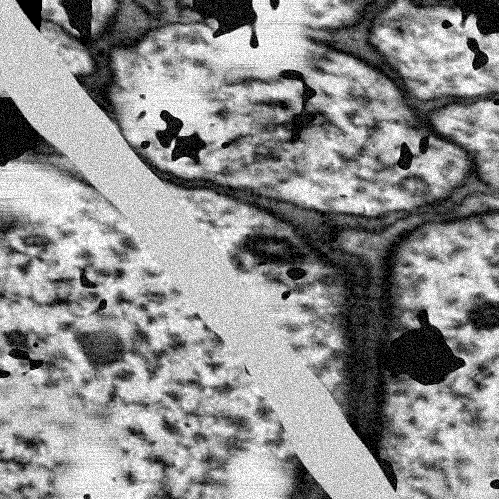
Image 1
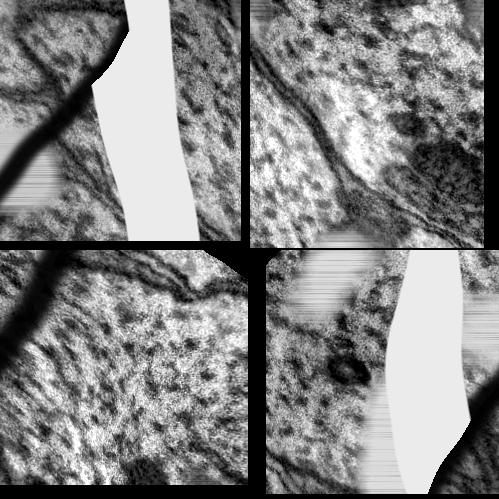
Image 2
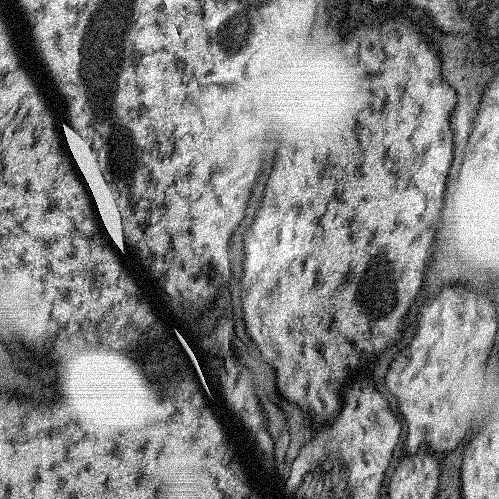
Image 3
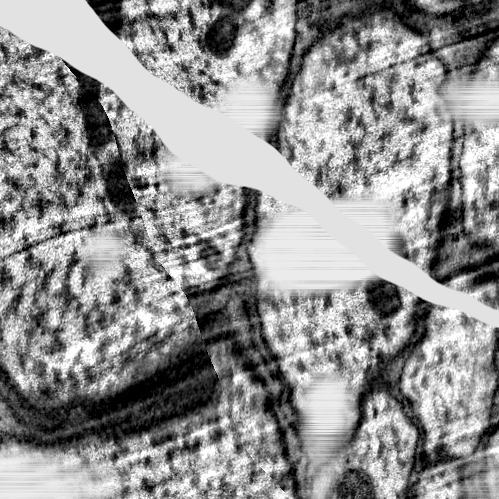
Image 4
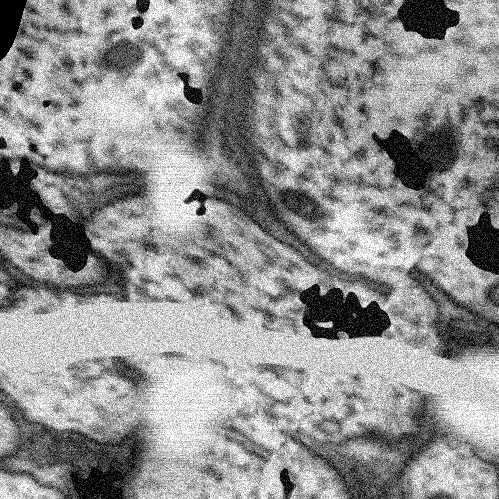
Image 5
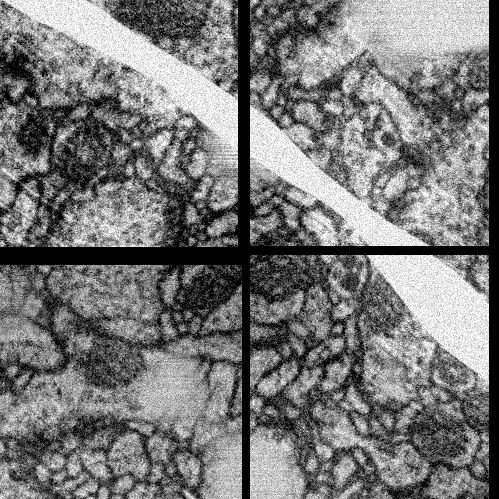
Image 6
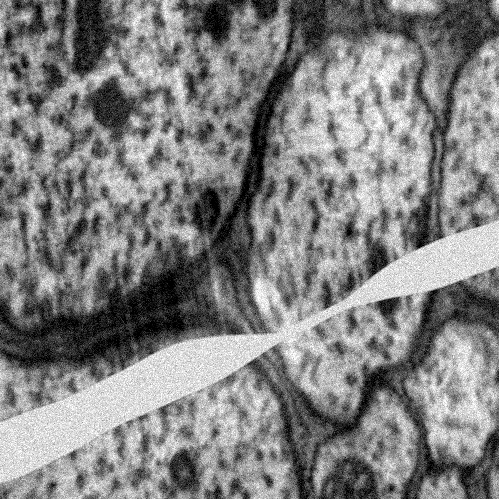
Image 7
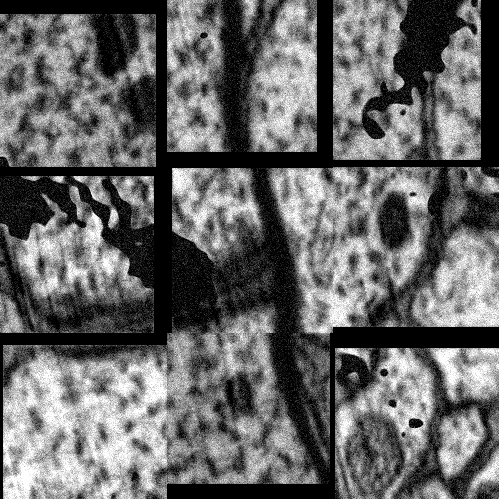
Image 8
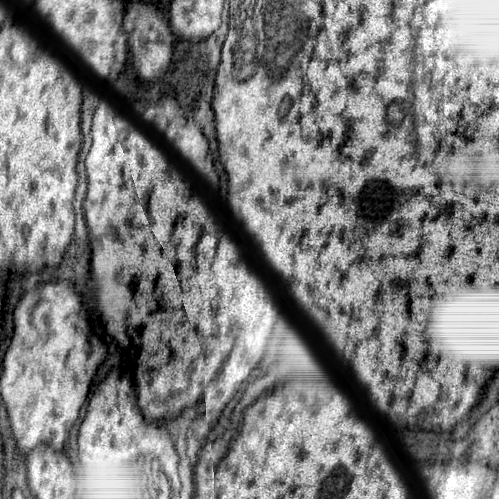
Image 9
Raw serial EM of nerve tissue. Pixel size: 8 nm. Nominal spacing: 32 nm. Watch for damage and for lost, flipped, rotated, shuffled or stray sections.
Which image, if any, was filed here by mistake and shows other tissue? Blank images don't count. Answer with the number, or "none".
6

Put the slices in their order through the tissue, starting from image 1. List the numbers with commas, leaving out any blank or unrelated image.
1, 9, 5, 2, 7, 8, 4, 3

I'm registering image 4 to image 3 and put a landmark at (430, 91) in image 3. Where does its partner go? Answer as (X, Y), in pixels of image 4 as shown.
(420, 71)

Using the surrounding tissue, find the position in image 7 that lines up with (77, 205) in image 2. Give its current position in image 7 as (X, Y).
(459, 217)

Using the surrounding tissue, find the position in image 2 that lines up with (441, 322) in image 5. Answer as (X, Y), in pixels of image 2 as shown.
(339, 193)

